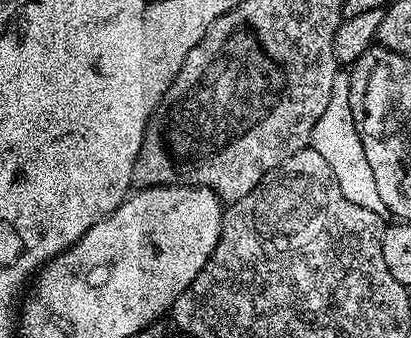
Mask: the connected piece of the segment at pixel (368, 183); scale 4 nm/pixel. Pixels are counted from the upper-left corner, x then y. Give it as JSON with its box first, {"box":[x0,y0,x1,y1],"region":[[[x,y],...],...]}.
{"box":[310,74,389,218],"region":[[[337,74],[334,78],[330,103],[326,105],[326,110],[322,110],[322,118],[318,118],[314,126],[310,146],[318,150],[322,158],[326,158],[326,166],[330,166],[334,182],[338,182],[338,190],[342,190],[342,194],[346,194],[346,198],[350,198],[354,206],[362,206],[381,218],[389,215],[386,202],[382,202],[378,185],[374,183],[374,174],[370,170],[370,162],[366,159],[366,150],[362,150],[362,138],[356,129],[354,114],[350,110],[350,82],[347,75]]]}

